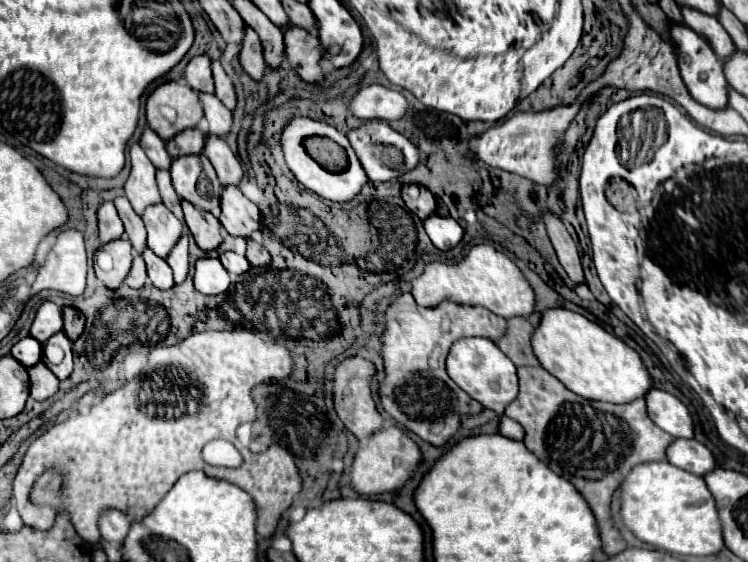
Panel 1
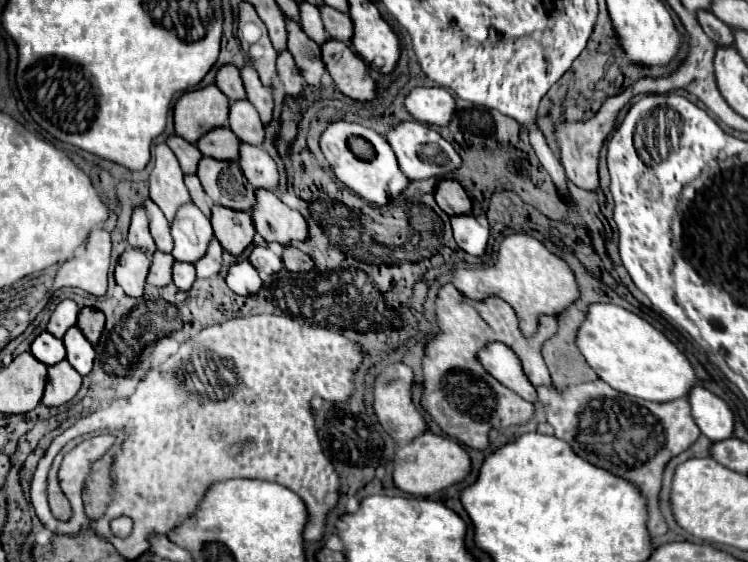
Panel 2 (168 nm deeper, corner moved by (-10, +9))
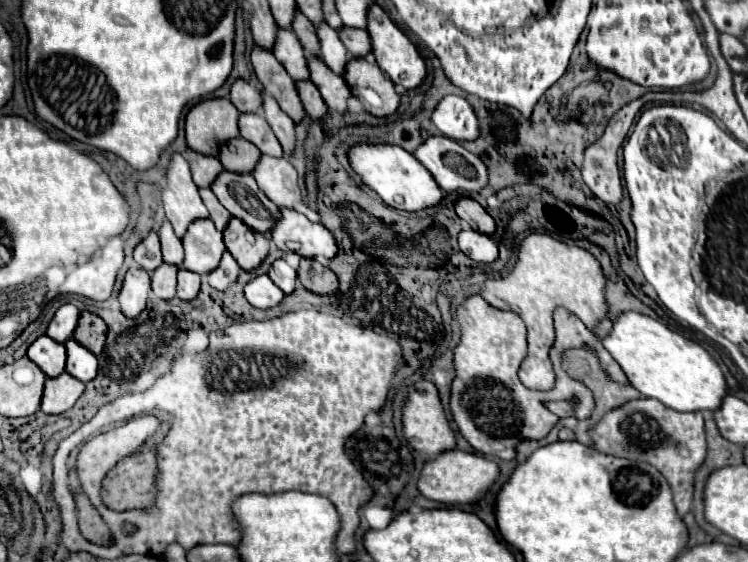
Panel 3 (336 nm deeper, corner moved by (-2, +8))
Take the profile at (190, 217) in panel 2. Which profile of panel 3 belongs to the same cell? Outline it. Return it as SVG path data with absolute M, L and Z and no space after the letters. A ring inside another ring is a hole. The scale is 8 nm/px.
M211 219L193 221L183 237L183 247L183 267L199 275L211 273L211 269L219 265L223 253L227 251L223 243L223 233L215 229L215 223Z

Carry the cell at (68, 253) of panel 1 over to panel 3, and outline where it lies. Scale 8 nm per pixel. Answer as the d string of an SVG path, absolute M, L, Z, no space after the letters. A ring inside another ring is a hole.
M113 237L101 255L77 267L61 285L61 293L79 293L93 301L107 301L123 265L123 237Z

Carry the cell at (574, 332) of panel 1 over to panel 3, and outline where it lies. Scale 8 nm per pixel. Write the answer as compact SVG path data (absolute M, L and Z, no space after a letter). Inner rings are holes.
M623 313L613 321L613 331L603 347L623 367L629 383L645 397L659 399L677 411L715 411L729 395L727 379L717 359L697 341L673 331L663 321L641 313Z

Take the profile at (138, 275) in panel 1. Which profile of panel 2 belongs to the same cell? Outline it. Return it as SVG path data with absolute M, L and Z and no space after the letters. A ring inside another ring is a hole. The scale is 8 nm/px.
M155 252L151 258L151 268L147 274L147 282L153 286L167 286L171 282L171 266L173 256L165 252Z

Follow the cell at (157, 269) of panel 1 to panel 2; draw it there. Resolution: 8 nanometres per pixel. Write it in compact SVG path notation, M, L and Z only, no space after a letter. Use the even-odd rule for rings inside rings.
M175 260L175 268L173 268L173 284L179 290L189 290L191 284L195 280L195 268L193 264L183 264Z

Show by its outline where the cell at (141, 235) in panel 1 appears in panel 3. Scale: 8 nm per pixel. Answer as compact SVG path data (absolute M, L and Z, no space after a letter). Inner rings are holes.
M165 223L159 229L159 237L161 237L161 249L163 249L163 261L169 265L177 265L179 269L183 269L183 243L181 239L173 233L171 225Z

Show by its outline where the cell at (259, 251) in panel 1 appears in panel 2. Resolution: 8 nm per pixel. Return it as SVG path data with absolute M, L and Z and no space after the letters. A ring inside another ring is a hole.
M291 244L283 246L281 260L283 260L283 266L293 272L309 272L313 268L313 260L305 252L301 252L299 248L295 248Z

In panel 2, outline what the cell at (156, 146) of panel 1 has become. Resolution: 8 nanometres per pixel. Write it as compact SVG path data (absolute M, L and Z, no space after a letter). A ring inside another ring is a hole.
M169 136L167 146L177 154L179 166L183 168L185 174L193 174L197 170L197 162L201 158L201 152L193 144L189 144L187 140L183 140L179 136Z

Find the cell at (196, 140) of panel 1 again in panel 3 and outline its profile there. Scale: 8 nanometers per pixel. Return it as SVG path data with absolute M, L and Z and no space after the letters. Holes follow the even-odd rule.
M233 139L229 143L225 143L221 147L221 155L219 155L219 161L223 163L223 167L227 171L233 171L233 173L251 173L251 169L255 169L255 165L259 163L259 155L261 151L245 141L245 139Z

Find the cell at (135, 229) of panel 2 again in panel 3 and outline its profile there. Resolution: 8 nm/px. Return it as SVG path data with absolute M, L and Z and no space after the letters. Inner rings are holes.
M151 231L137 247L135 247L135 261L145 269L145 271L155 271L163 263L161 255L161 245L159 245L159 235Z

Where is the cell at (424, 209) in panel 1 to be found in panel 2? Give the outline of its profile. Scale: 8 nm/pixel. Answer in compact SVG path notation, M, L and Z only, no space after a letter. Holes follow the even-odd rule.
M451 178L439 180L437 186L435 186L433 196L435 196L437 206L443 212L447 212L449 216L463 214L463 212L471 210L471 200L469 200L467 192L461 188L461 184L457 180L451 180Z

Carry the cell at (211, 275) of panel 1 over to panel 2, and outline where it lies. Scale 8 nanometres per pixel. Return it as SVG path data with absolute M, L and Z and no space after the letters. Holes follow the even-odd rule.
M241 260L241 262L235 262L229 266L225 284L229 286L229 290L233 290L239 296L255 294L259 288L263 288L263 280L261 280L259 272L247 260Z

